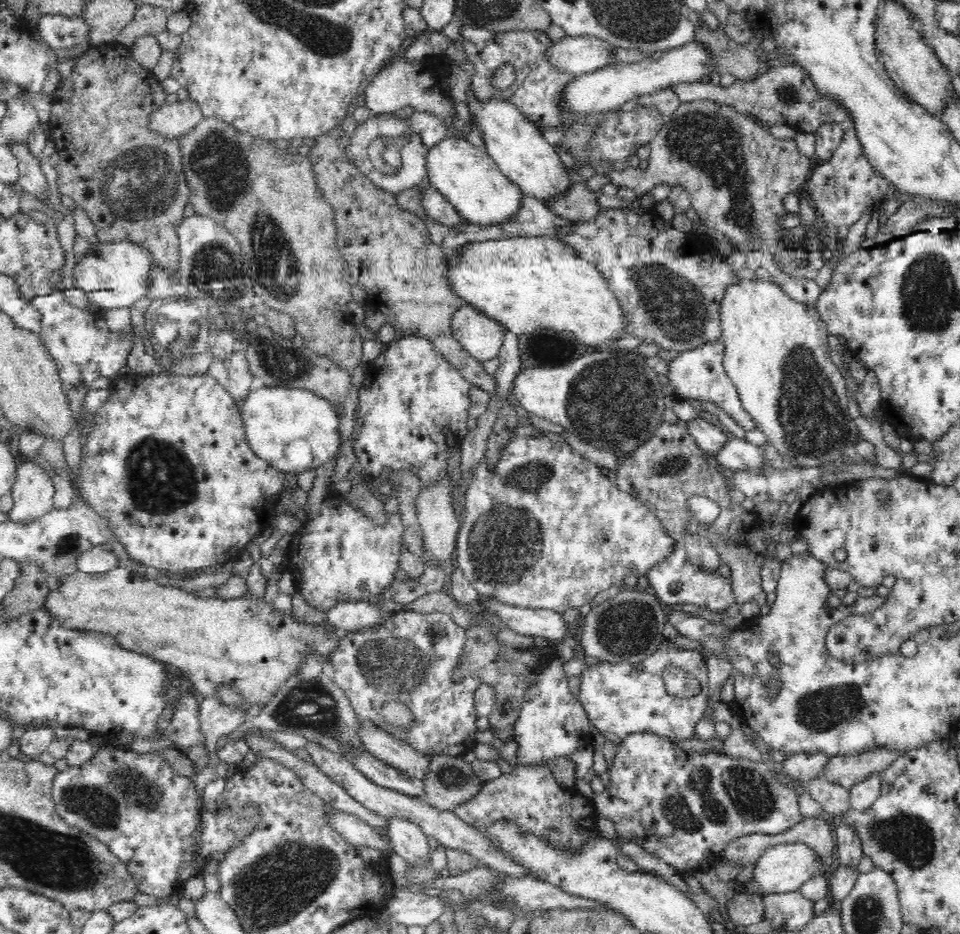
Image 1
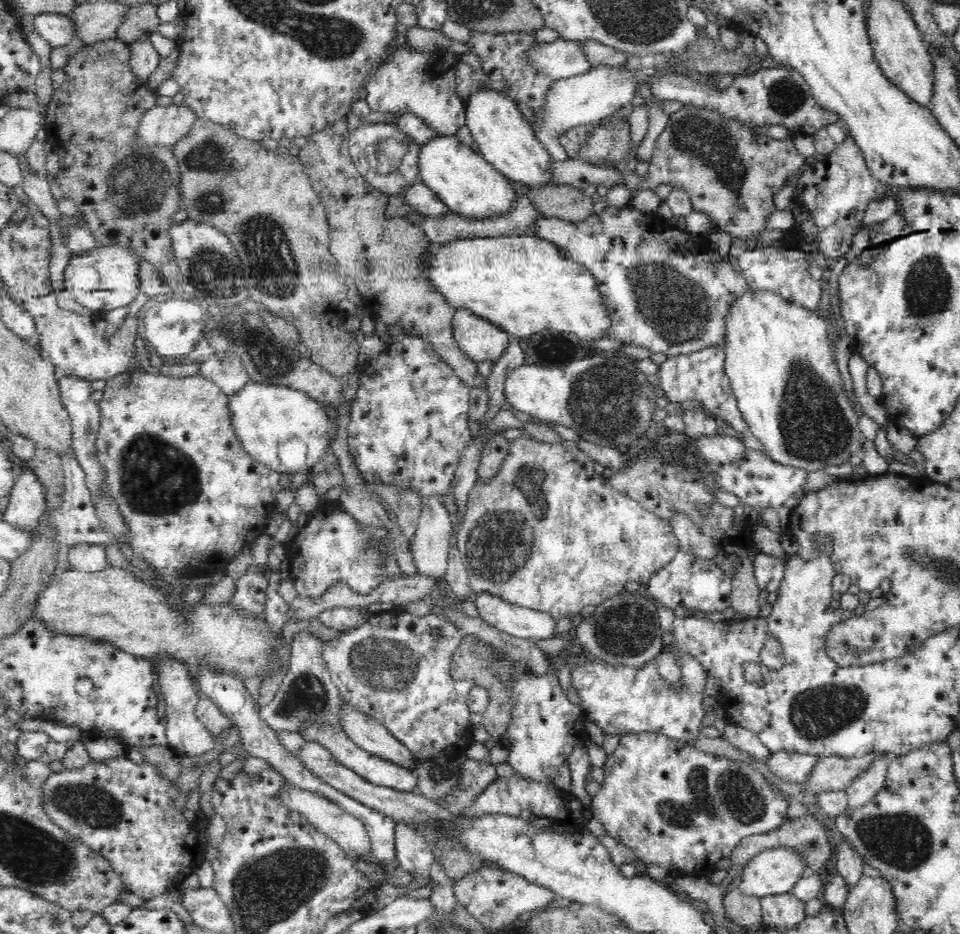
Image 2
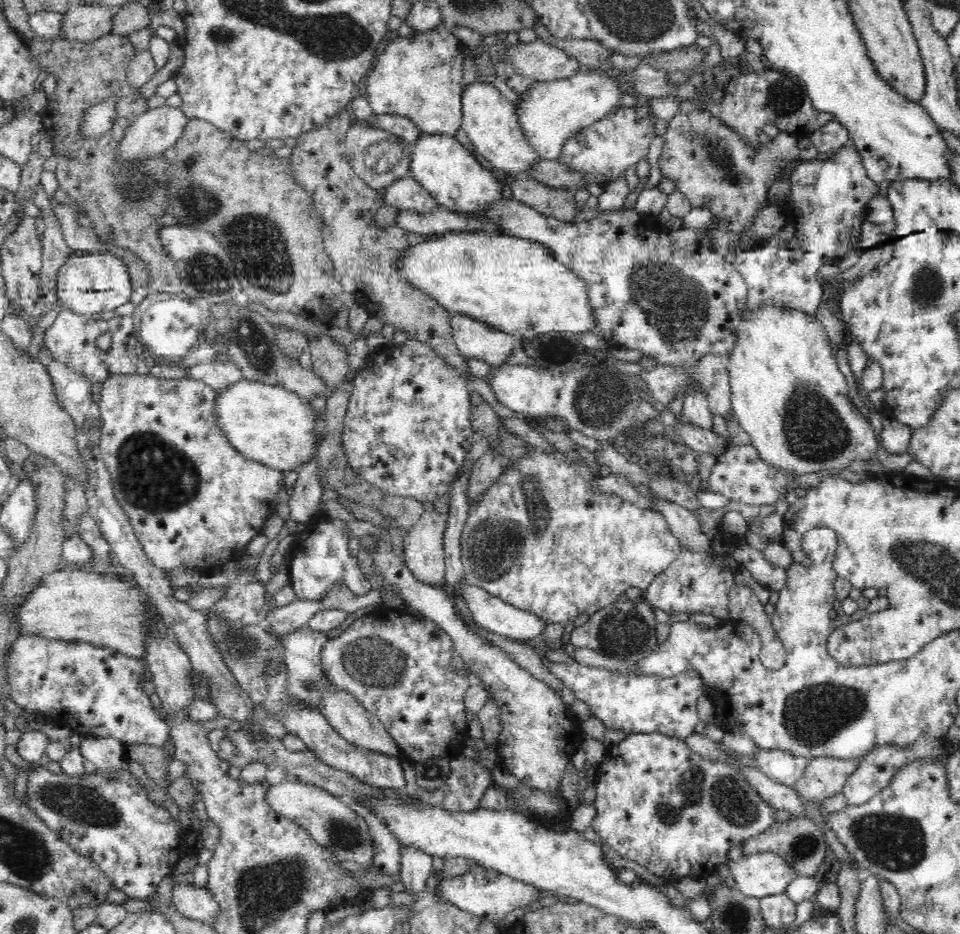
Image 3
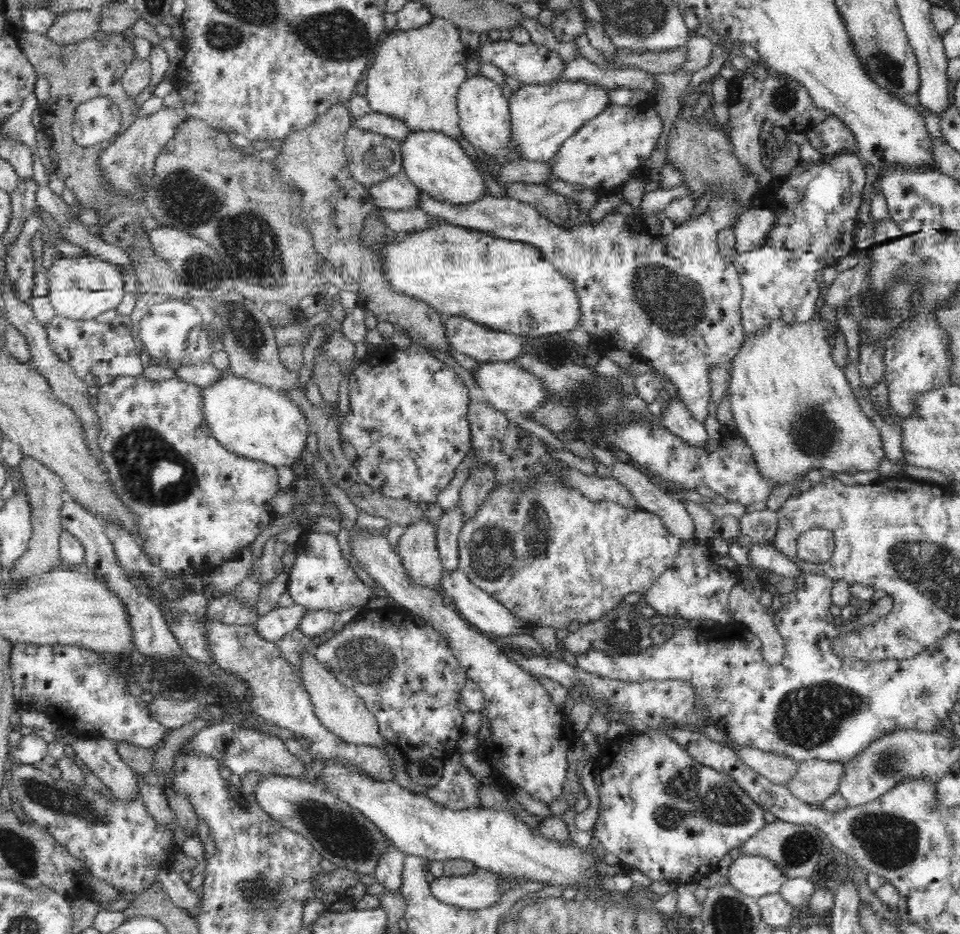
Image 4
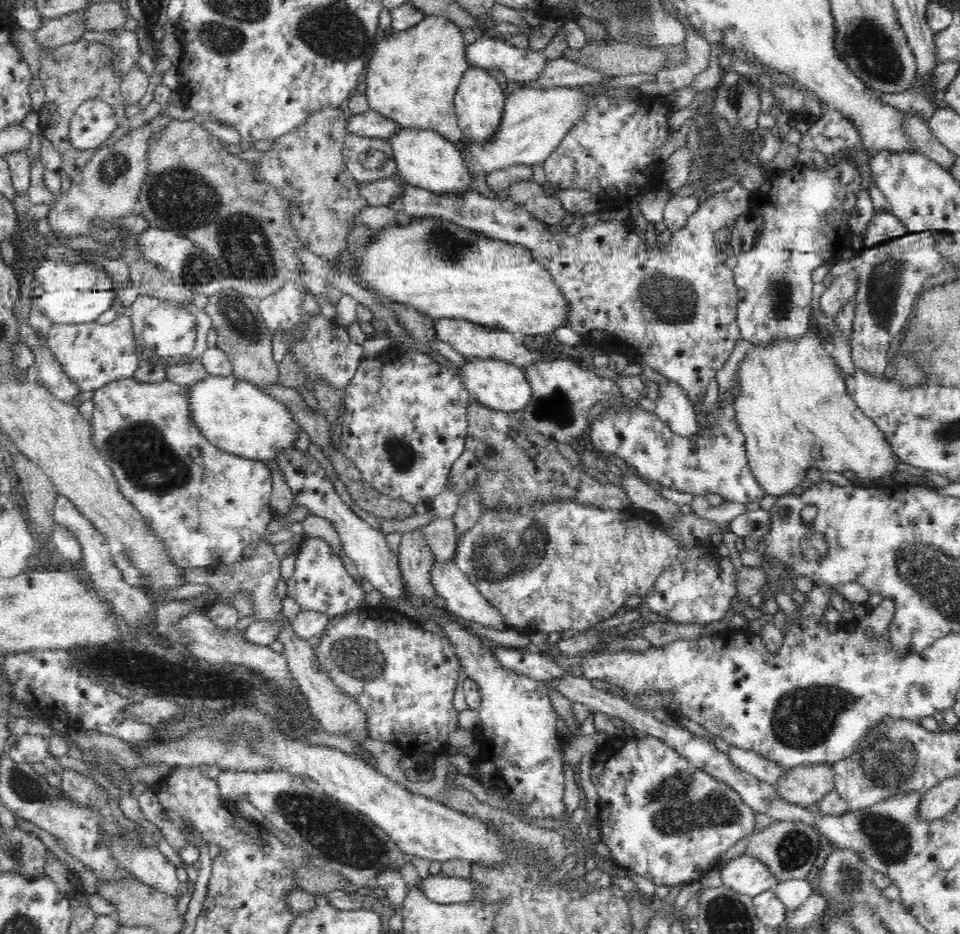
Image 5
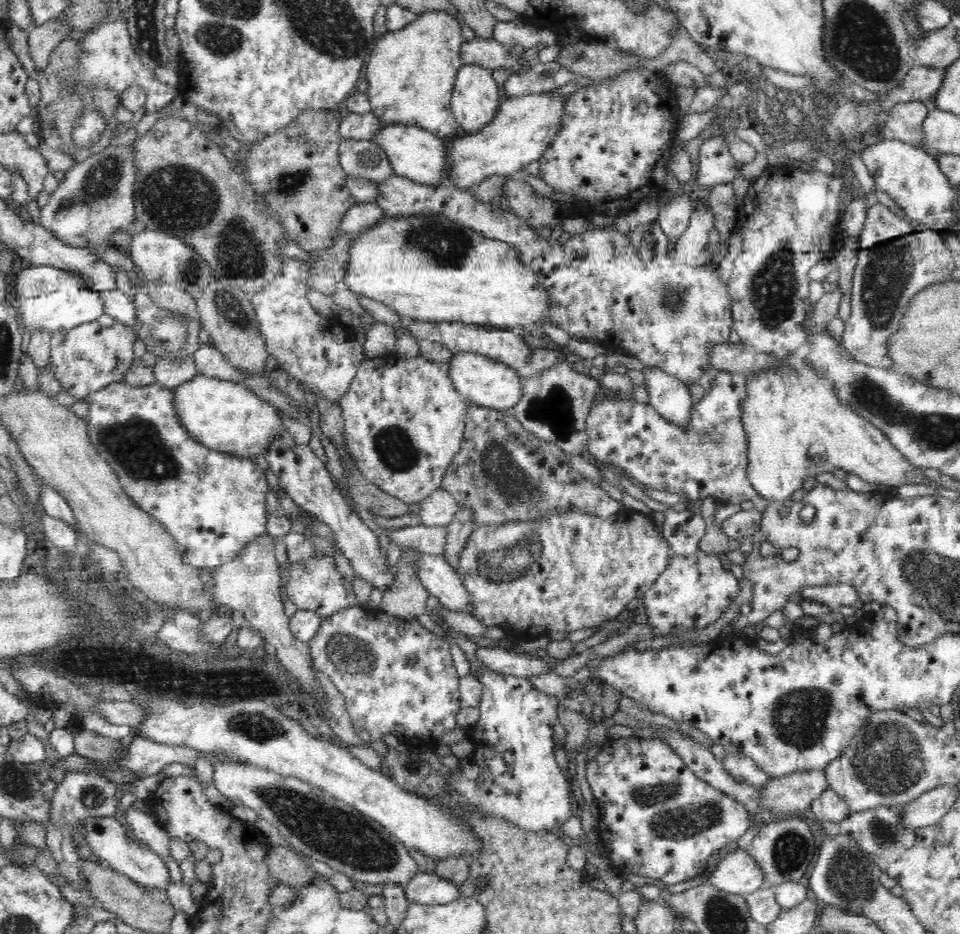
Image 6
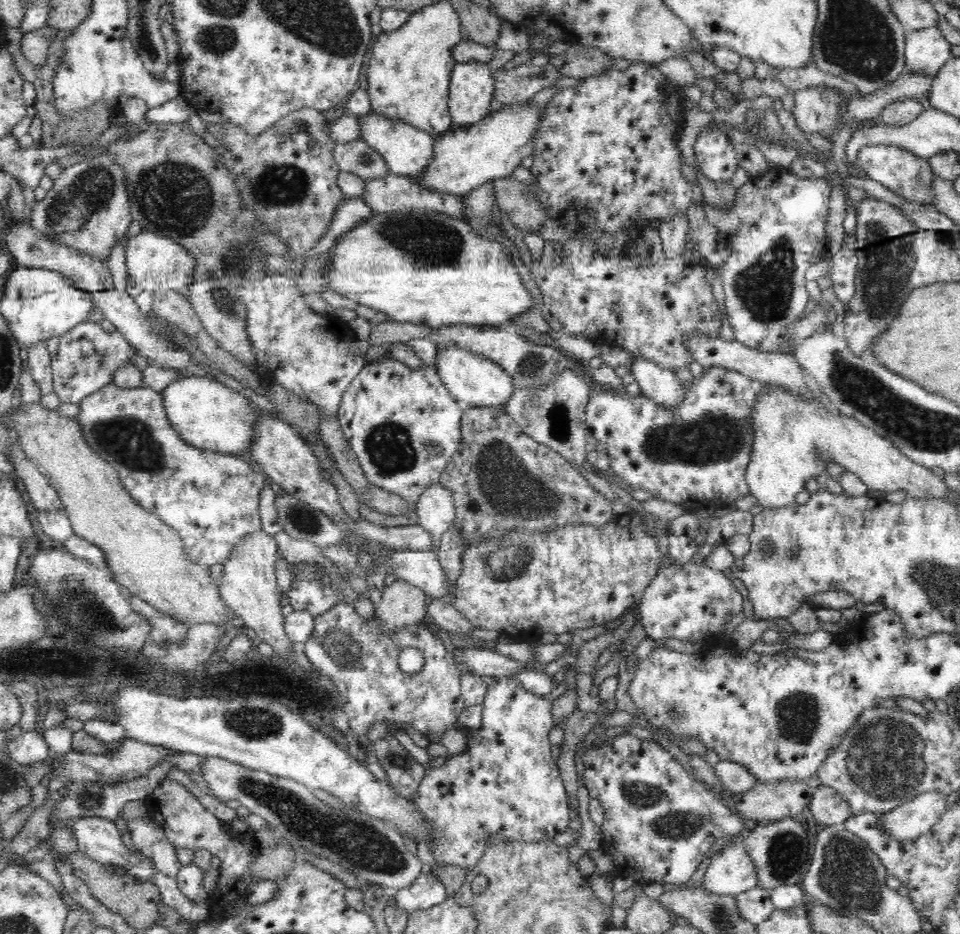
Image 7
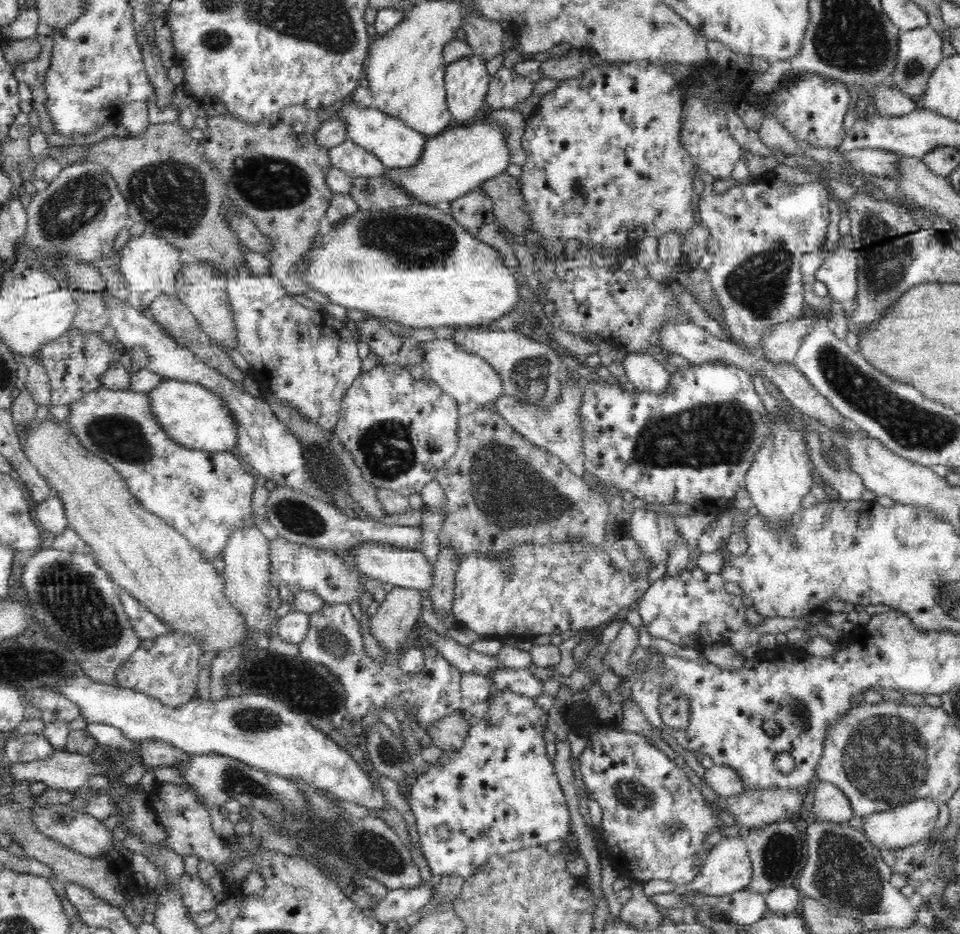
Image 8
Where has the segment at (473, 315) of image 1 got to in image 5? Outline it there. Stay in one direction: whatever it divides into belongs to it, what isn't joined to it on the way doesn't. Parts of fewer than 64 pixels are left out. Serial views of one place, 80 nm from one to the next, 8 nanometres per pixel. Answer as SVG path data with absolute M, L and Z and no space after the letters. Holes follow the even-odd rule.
M441 318L436 319L436 336L438 341L446 342L457 352L460 352L467 359L480 359L480 361L498 360L514 364L526 370L526 366L534 362L542 362L552 358L534 356L534 352L528 350L520 338L515 334L506 331L495 331L484 325L479 325L466 319Z

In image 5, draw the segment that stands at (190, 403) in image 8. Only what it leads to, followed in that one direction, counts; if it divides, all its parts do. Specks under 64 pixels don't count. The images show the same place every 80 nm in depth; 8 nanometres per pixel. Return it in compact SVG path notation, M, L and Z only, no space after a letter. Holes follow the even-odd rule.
M231 375L210 376L190 388L195 422L208 441L220 449L250 460L268 462L278 460L280 454L295 448L301 424L286 404L257 385Z

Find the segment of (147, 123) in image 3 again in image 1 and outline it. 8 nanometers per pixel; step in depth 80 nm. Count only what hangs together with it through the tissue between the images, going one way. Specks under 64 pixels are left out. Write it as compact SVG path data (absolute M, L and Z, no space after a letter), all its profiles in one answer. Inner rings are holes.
M187 98L165 104L150 114L150 129L160 135L175 137L190 132L203 118L202 107L196 99Z

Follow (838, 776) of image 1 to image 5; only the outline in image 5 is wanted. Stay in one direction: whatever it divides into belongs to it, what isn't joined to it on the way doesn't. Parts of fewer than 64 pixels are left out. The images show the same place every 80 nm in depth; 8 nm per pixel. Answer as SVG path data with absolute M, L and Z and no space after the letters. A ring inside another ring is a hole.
M808 763L792 767L774 783L788 801L804 807L815 805L835 789L836 769L833 764Z

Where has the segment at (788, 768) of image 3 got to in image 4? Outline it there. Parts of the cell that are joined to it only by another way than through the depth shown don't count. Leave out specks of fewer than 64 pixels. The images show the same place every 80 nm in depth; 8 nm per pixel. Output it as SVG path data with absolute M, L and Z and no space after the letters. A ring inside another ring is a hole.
M738 747L736 753L744 763L756 769L773 783L786 785L794 778L801 762L788 755L766 752L754 747Z

